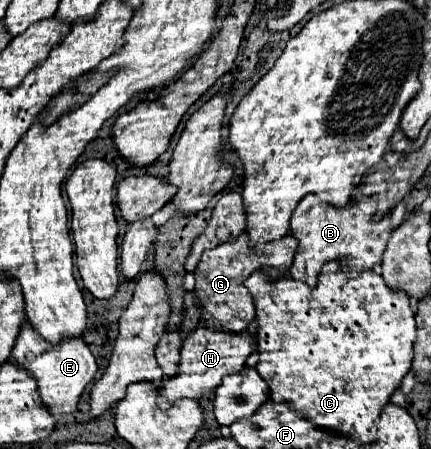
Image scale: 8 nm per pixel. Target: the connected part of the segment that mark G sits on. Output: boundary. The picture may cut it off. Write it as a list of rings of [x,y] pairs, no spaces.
[[[241,234],[235,242],[221,244],[213,250],[205,250],[201,256],[201,262],[197,264],[195,274],[195,298],[197,306],[201,308],[201,320],[199,324],[209,330],[221,330],[221,332],[243,332],[249,328],[249,324],[255,318],[253,298],[249,290],[243,286],[243,282],[253,274],[255,270],[265,270],[269,274],[269,280],[281,278],[289,266],[293,264],[297,242],[289,234],[281,240],[257,244],[257,248],[251,248],[247,242],[247,234]]]

